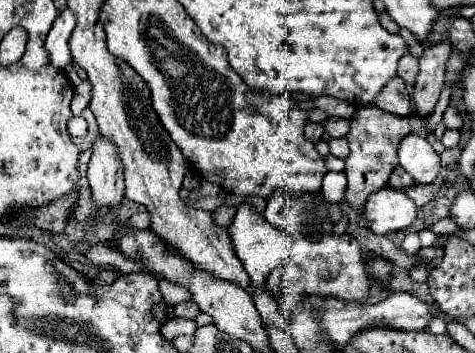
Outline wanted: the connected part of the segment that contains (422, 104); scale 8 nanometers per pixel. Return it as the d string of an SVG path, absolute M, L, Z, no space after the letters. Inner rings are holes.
M442 37L436 45L424 49L424 55L420 57L420 71L414 81L414 105L422 119L424 115L432 113L440 97L444 85L444 67L450 57L450 51L450 37Z

